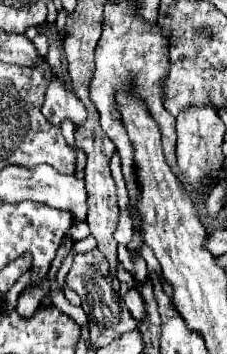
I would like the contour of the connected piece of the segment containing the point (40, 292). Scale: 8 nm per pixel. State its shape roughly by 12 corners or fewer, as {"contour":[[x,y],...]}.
{"contour":[[45,277],[38,285],[27,287],[19,295],[16,311],[32,317],[42,298],[49,292]]}

